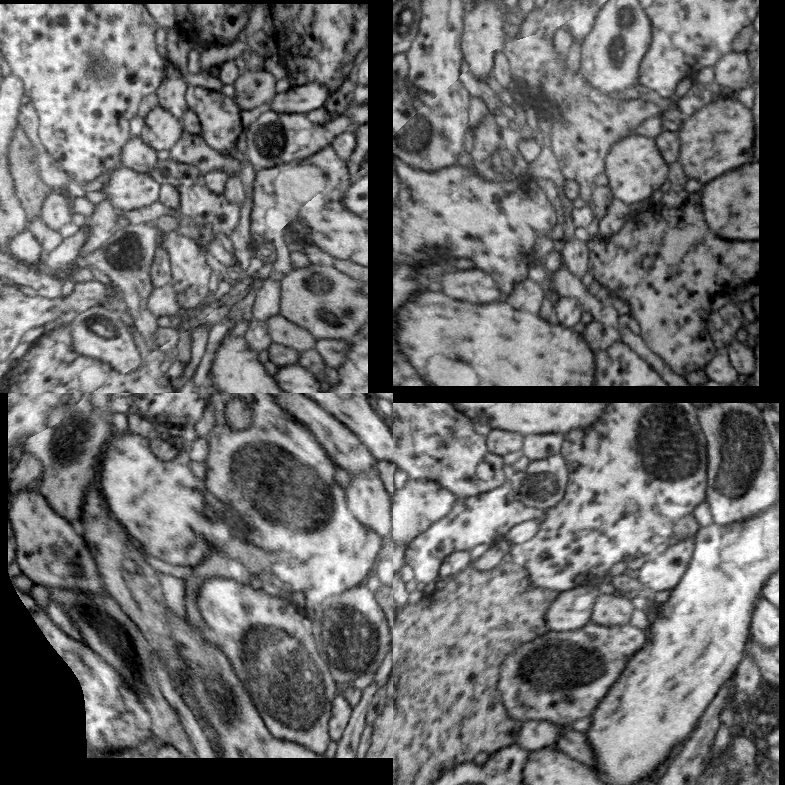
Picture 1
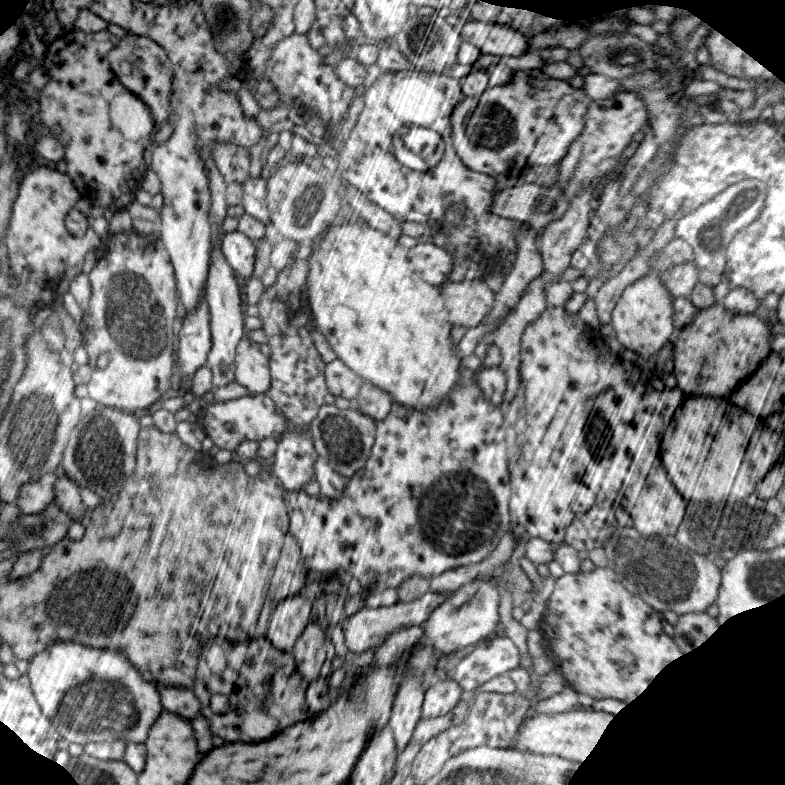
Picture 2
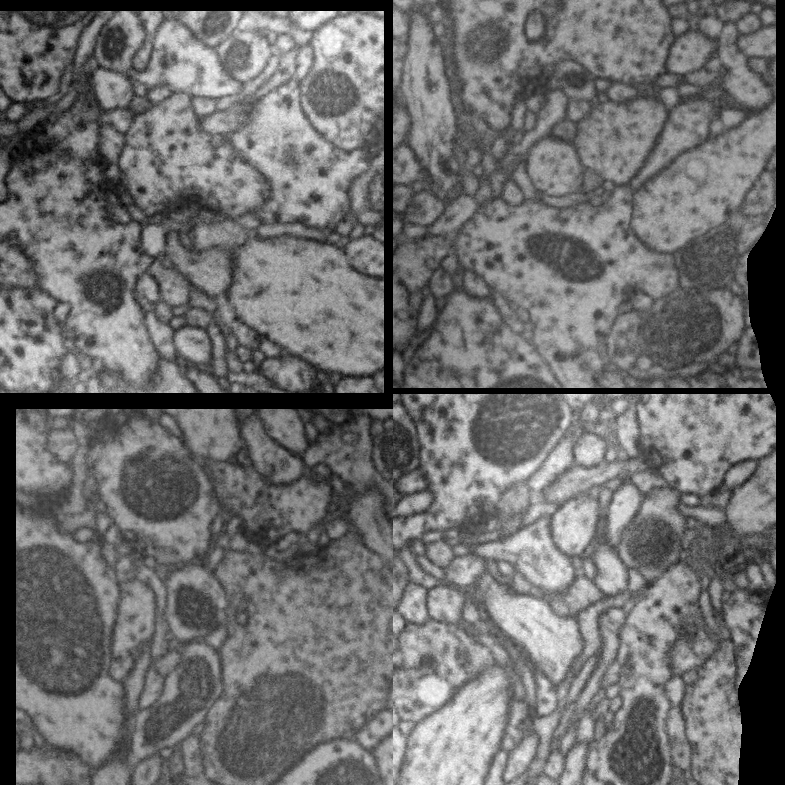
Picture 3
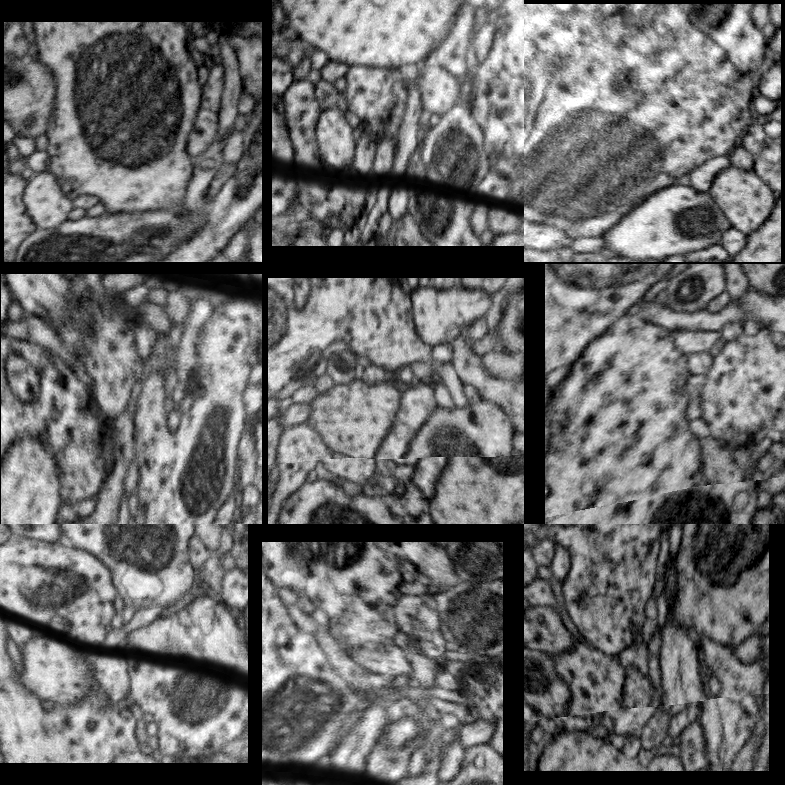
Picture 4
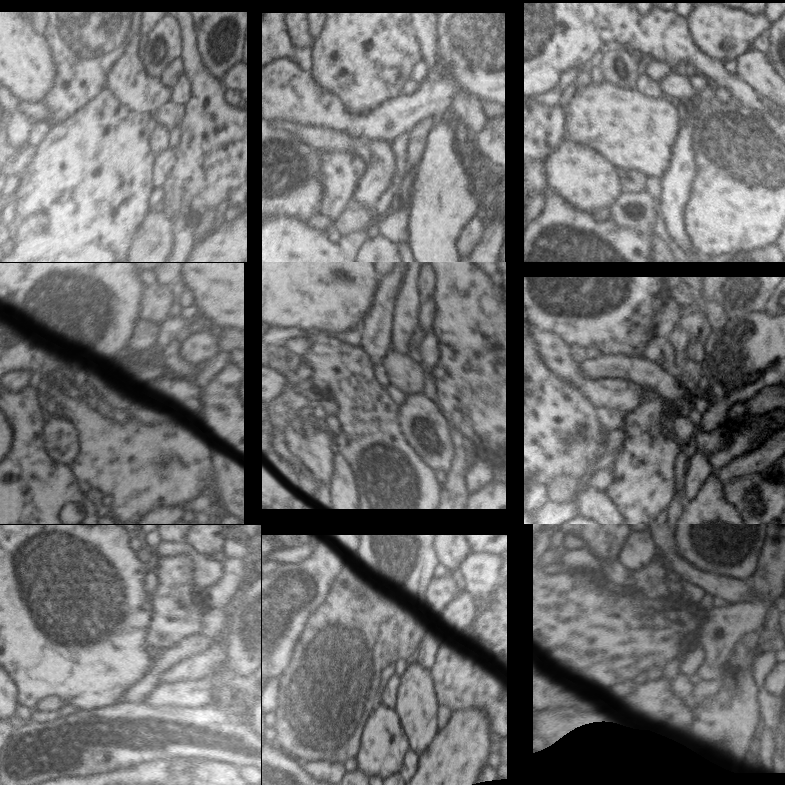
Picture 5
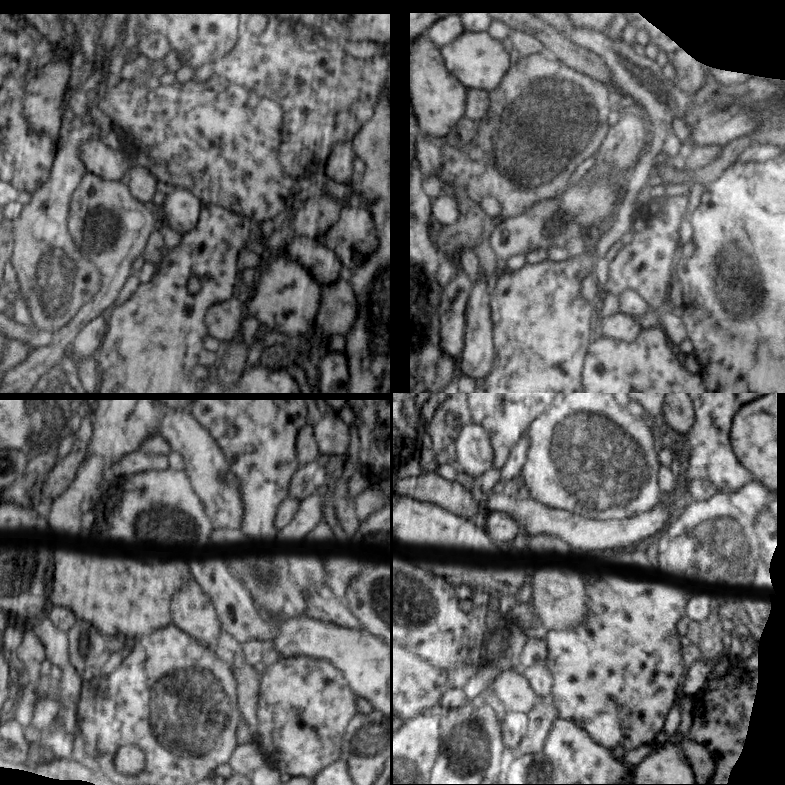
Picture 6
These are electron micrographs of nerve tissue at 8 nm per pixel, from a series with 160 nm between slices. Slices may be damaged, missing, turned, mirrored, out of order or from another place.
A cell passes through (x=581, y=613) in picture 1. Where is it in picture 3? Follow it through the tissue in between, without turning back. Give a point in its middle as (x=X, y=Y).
(x=412, y=606)

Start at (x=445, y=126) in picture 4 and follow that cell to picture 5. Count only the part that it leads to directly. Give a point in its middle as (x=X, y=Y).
(x=424, y=425)

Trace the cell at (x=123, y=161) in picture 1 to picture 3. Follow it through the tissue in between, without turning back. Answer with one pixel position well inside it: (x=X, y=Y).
(x=112, y=90)

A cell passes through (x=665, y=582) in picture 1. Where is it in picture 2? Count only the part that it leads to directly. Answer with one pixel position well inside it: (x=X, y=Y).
(x=365, y=628)

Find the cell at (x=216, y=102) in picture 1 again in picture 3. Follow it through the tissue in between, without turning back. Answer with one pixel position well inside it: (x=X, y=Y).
(x=177, y=61)

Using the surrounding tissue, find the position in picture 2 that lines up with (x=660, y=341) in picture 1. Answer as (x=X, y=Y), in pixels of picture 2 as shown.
(x=529, y=477)

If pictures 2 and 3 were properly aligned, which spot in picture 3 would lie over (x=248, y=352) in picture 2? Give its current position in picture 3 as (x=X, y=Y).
(x=282, y=431)

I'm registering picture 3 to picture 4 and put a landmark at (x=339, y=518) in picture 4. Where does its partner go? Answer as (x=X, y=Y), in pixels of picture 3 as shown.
(x=542, y=239)

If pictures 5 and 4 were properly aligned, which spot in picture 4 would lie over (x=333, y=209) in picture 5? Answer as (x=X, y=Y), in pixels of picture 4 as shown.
(x=630, y=727)

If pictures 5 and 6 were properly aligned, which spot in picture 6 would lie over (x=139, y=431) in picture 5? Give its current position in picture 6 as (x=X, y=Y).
(x=606, y=398)

